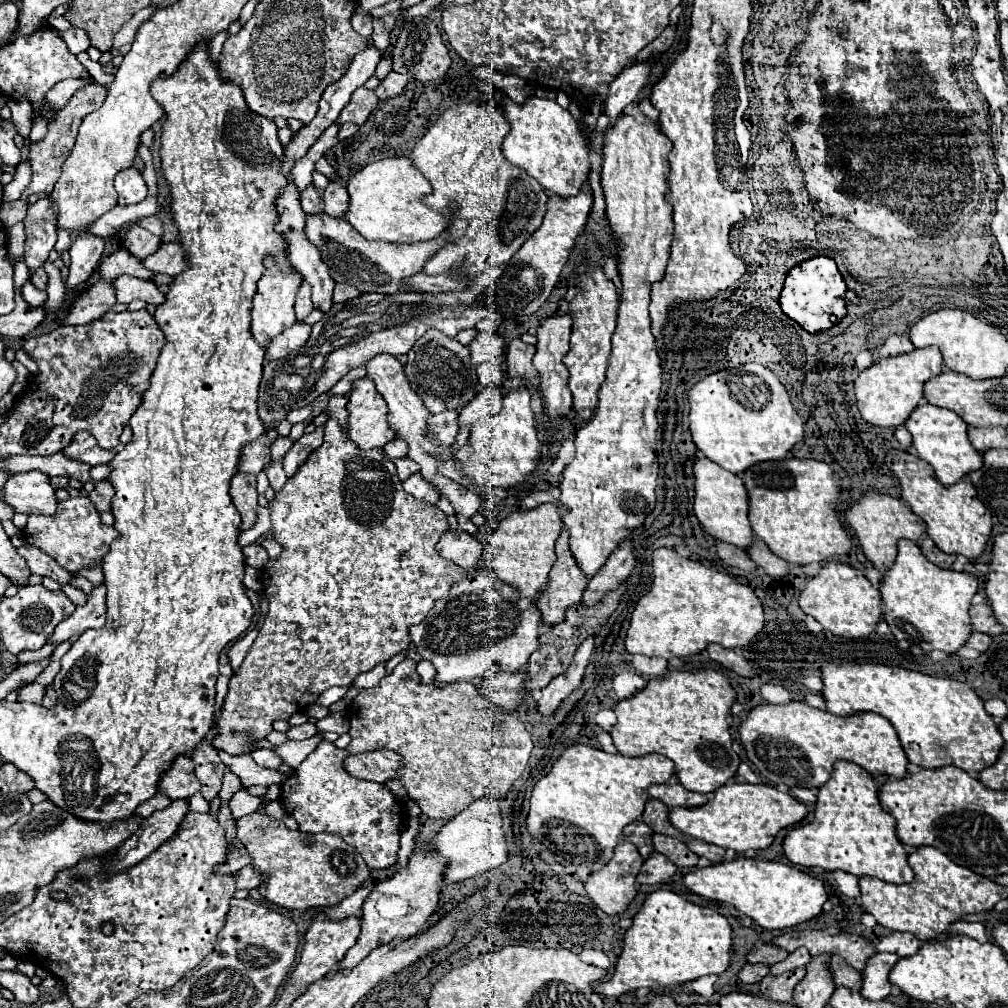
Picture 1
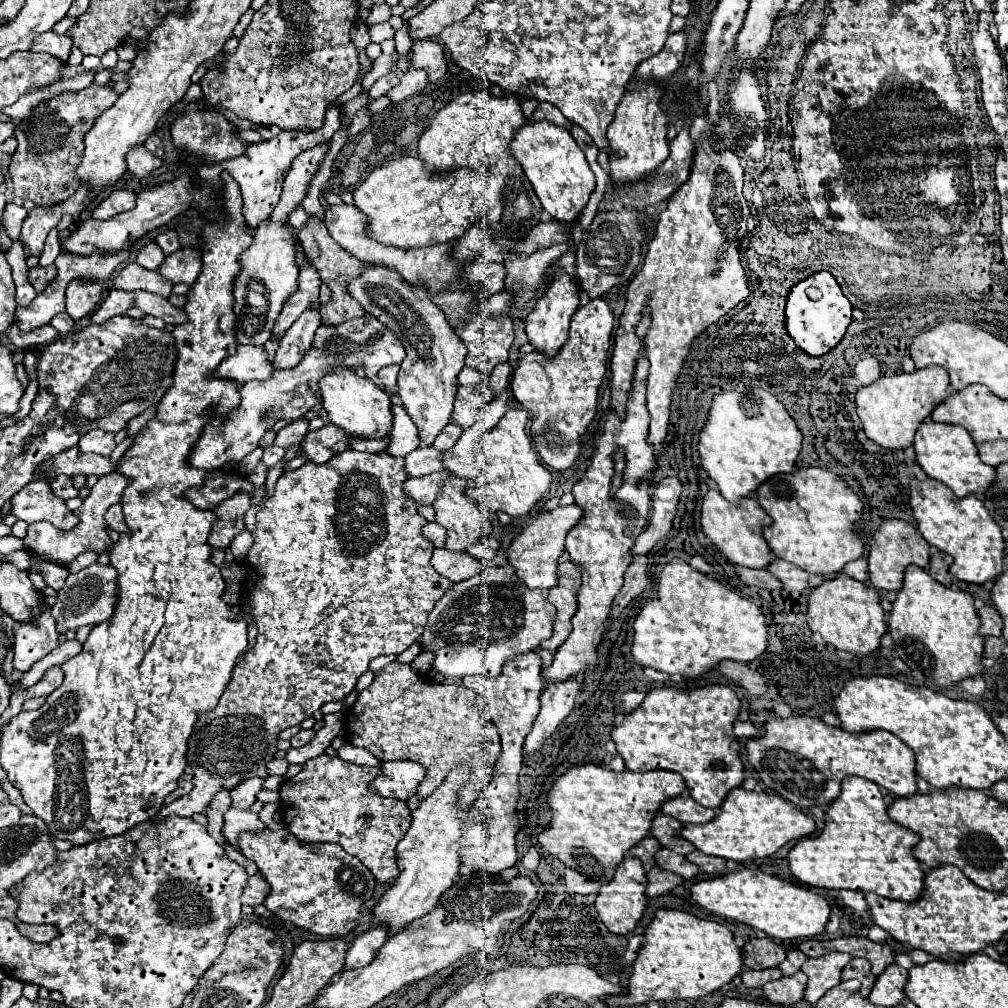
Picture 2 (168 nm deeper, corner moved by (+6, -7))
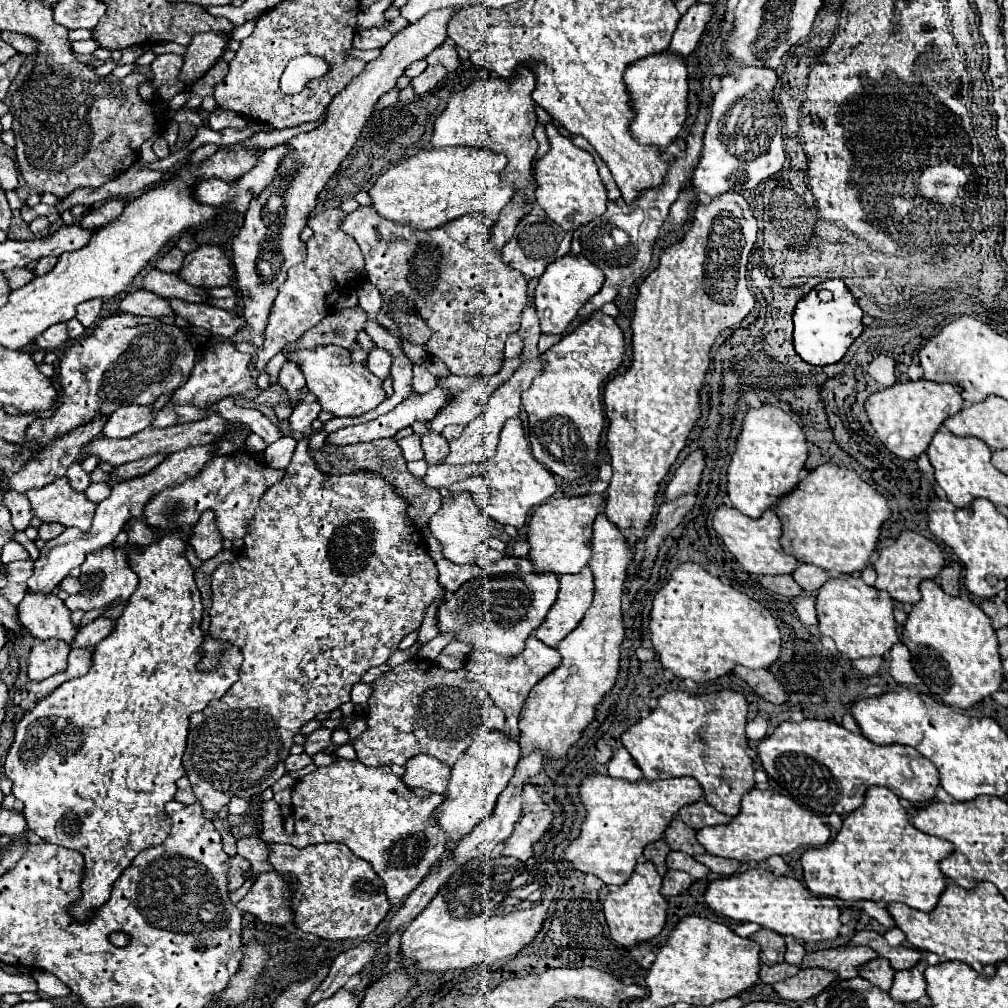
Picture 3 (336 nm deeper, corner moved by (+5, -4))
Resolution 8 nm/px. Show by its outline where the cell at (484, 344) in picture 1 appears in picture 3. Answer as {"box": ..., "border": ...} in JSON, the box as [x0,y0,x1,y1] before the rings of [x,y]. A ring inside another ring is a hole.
{"box":[342,206,526,376],"border":[[[360,206],[352,214],[342,220],[342,230],[350,234],[364,254],[364,268],[368,280],[380,290],[384,304],[382,312],[388,312],[390,298],[400,292],[408,298],[410,304],[426,318],[430,328],[436,332],[428,342],[426,350],[438,356],[452,374],[462,376],[480,376],[480,374],[496,374],[502,368],[502,350],[504,342],[510,334],[520,328],[520,314],[526,308],[526,278],[514,270],[504,266],[500,252],[494,250],[490,242],[490,226],[494,220],[484,214],[470,214],[440,226],[438,230],[410,230],[410,226],[394,226],[394,222],[386,222],[372,206]]]}

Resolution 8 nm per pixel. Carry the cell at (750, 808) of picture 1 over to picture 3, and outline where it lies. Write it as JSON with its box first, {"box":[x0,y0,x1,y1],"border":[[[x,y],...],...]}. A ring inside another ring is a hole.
{"box":[696,788,830,862],"border":[[[752,788],[742,796],[740,812],[732,816],[730,824],[706,826],[696,832],[696,840],[710,852],[722,858],[734,858],[738,862],[766,860],[774,854],[788,854],[796,848],[822,846],[830,840],[830,828],[814,812],[798,806],[792,798],[772,790]]]}

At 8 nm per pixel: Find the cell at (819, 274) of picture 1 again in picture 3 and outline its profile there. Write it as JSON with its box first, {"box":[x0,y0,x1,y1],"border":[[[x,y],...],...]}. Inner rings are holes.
{"box":[794,278,864,366],"border":[[[838,278],[824,280],[818,286],[814,286],[814,290],[810,290],[804,298],[800,298],[796,304],[794,348],[796,348],[798,356],[808,364],[814,364],[814,366],[834,364],[834,362],[842,360],[842,356],[846,354],[850,344],[860,336],[860,332],[864,328],[860,320],[862,320],[862,308],[856,304],[850,290],[846,288],[846,284]],[[822,288],[830,290],[834,294],[834,298],[830,302],[822,302],[818,298],[818,290],[822,290]]]}

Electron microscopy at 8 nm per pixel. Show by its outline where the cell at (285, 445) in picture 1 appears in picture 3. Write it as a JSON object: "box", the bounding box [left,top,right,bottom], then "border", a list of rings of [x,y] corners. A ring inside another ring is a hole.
{"box":[288,400,320,434],"border":[[[316,400],[296,406],[290,420],[288,420],[290,422],[290,432],[304,432],[304,434],[312,432],[310,424],[318,416],[318,412],[320,412],[320,406],[318,406]]]}

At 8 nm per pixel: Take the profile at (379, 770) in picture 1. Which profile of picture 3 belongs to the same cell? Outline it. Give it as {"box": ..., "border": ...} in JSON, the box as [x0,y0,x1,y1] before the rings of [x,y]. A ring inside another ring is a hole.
{"box":[402,756,450,794],"border":[[[414,756],[404,766],[402,782],[408,788],[424,788],[430,794],[444,794],[446,782],[450,776],[450,768],[442,762],[438,762],[434,756]]]}

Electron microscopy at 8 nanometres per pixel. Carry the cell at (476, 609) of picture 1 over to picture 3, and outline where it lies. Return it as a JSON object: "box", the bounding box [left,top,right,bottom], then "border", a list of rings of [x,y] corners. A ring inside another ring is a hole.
{"box":[438,558,558,658],"border":[[[502,558],[482,570],[480,578],[464,582],[450,598],[438,606],[440,634],[452,634],[454,640],[470,644],[474,650],[490,650],[504,658],[524,652],[526,640],[546,618],[556,602],[558,578],[550,572],[536,574],[528,558]]]}

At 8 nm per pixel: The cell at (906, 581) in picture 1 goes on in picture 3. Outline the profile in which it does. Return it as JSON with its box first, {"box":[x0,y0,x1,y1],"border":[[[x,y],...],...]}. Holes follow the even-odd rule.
{"box":[902,580,1002,708],"border":[[[934,580],[920,582],[920,600],[908,612],[902,644],[910,650],[916,674],[928,690],[956,708],[970,708],[1000,688],[1002,666],[990,618],[972,600],[948,596]]]}

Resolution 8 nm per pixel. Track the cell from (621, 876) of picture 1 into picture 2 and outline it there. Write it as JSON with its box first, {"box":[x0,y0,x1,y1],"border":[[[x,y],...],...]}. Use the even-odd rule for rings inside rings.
{"box":[595,857,647,935],"border":[[[625,857],[625,861],[619,865],[615,879],[601,885],[595,907],[599,913],[599,919],[605,923],[605,927],[615,933],[615,935],[627,935],[631,933],[637,923],[641,921],[645,907],[647,907],[647,895],[645,895],[645,885],[647,885],[647,875],[643,871],[643,865],[635,857]]]}

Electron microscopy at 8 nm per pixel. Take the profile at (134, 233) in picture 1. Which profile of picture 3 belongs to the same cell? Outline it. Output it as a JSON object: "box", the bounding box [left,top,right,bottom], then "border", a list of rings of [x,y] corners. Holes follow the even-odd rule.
{"box":[156,248,184,272],"border":[[[170,248],[162,258],[156,260],[156,268],[162,272],[178,272],[182,266],[182,258],[184,252],[180,252],[178,248]]]}

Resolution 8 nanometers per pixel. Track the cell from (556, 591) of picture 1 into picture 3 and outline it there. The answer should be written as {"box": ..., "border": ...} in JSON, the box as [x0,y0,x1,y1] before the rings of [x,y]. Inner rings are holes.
{"box":[536,566,594,648],"border":[[[588,566],[582,568],[580,574],[560,576],[560,592],[558,600],[550,608],[550,614],[536,630],[536,638],[546,646],[556,648],[560,640],[564,640],[584,618],[586,610],[592,604],[594,582]]]}

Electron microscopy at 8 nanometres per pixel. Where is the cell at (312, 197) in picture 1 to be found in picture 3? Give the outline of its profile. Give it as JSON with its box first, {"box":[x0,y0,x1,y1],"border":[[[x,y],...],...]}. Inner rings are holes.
{"box":[290,306,366,350],"border":[[[360,306],[334,310],[320,324],[306,330],[302,338],[290,344],[290,350],[316,348],[316,346],[326,346],[326,344],[338,344],[352,350],[356,332],[364,330],[364,324],[366,324],[366,312]]]}

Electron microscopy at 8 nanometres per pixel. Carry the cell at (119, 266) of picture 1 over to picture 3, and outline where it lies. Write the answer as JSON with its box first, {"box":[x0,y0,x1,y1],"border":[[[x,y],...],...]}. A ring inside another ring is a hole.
{"box":[142,270,208,302],"border":[[[150,270],[142,278],[142,286],[162,298],[180,298],[186,302],[204,302],[208,298],[204,288],[194,288],[188,282],[182,282],[172,272]]]}

